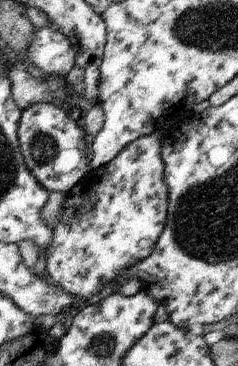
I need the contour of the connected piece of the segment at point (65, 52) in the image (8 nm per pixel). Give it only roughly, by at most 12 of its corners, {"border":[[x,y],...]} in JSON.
{"border":[[52,26],[37,29],[26,50],[45,74],[66,78],[78,51]]}

